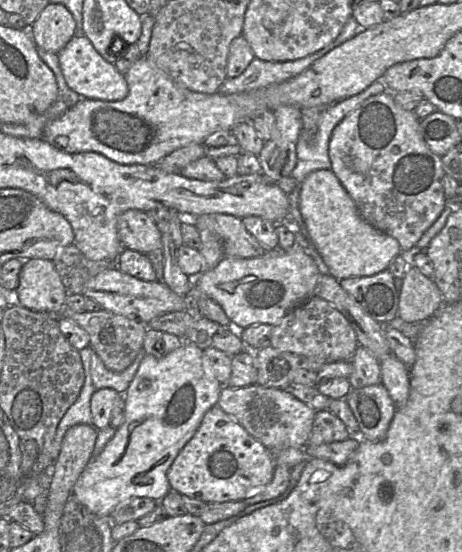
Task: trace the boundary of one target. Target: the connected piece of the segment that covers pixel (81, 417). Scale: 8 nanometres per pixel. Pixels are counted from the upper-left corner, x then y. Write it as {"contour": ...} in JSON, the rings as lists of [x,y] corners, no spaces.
{"contour":[[[89,345],[80,350],[79,353],[85,373],[84,384],[77,400],[68,408],[60,420],[50,448],[41,452],[47,454],[51,459],[51,463],[48,466],[55,467],[64,435],[70,427],[77,424],[88,424],[93,426],[93,418],[91,415],[91,398],[95,392],[95,387],[93,385],[90,371],[92,348]]]}

